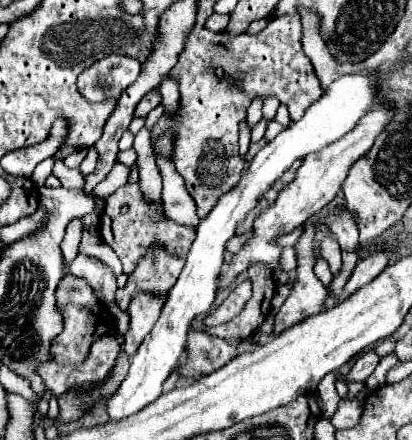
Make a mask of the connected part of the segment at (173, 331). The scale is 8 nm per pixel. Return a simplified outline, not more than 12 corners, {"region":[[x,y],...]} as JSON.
{"region":[[347,74],[261,148],[201,220],[187,264],[107,404],[121,420],[161,396],[227,240],[283,172],[347,134],[375,74]]}

